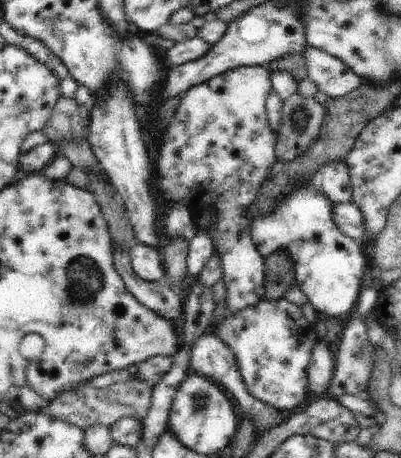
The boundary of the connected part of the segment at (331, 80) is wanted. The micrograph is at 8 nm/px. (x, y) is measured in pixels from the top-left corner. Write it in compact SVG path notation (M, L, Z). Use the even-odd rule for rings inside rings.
M308 47L303 55L307 62L307 77L329 97L346 96L364 82L352 68L327 52Z

